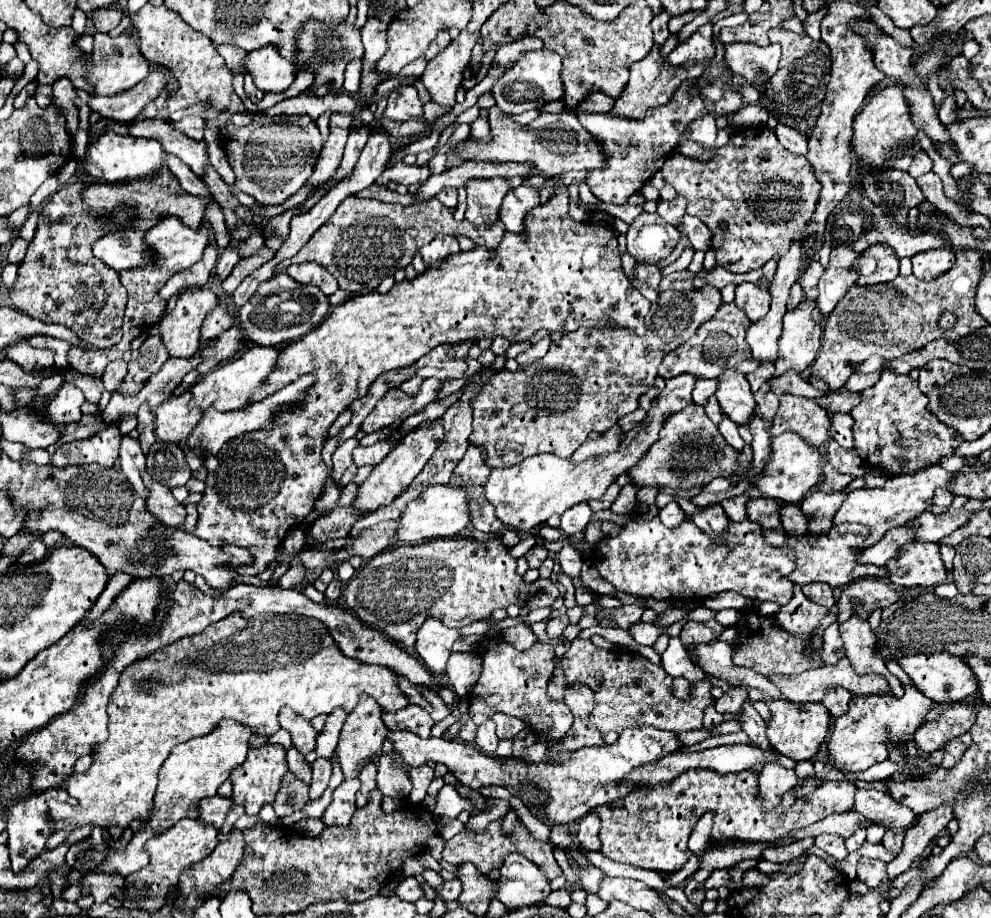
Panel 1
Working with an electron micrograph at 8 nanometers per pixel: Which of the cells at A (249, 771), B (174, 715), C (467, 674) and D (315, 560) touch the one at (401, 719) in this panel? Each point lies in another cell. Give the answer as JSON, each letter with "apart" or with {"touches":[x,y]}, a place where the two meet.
{"A":"apart","B":{"touches":[397,709]},"C":"apart","D":"apart"}

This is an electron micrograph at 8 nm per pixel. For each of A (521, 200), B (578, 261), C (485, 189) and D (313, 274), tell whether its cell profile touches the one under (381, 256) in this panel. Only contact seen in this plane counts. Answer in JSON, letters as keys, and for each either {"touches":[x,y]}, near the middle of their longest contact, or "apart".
{"A":{"touches":[503,223]},"B":{"touches":[495,249]},"C":{"touches":[479,225]},"D":{"touches":[328,272]}}

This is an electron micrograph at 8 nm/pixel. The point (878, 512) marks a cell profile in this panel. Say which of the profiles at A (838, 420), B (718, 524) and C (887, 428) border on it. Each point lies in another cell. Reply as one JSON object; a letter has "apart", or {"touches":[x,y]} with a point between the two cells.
{"A":"apart","B":"apart","C":{"touches":[914,472]}}

